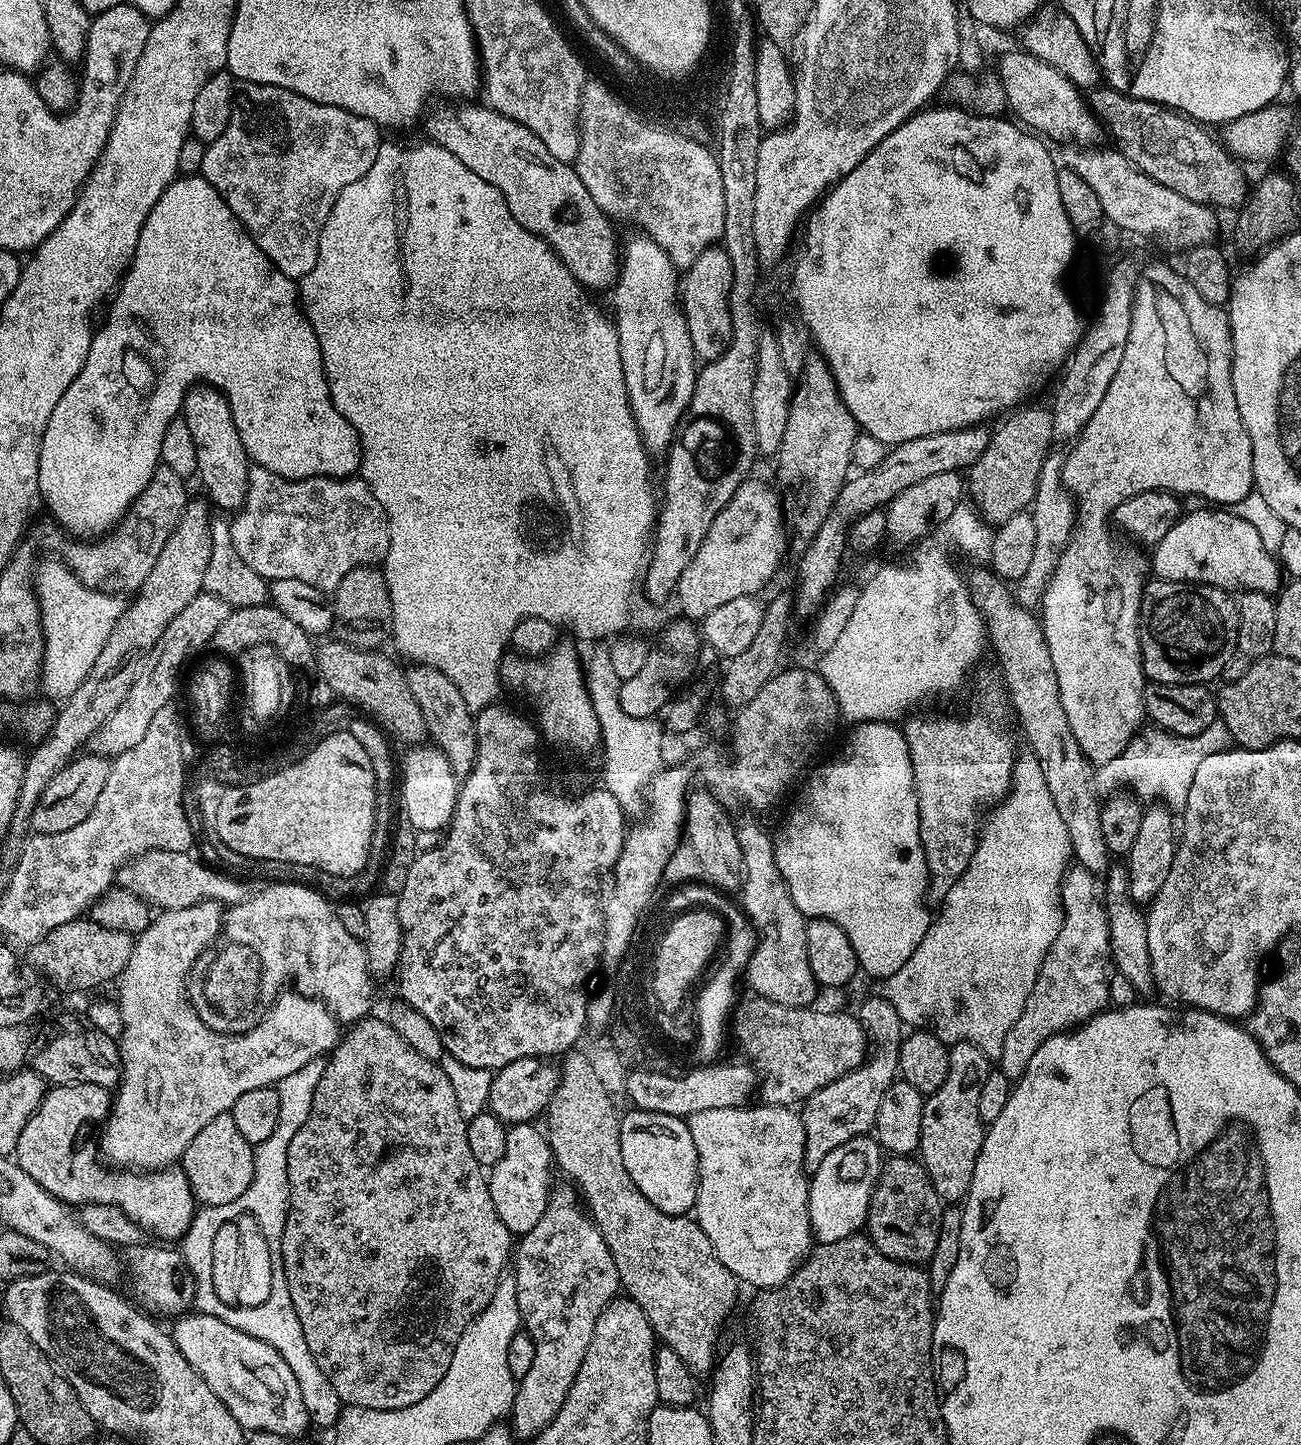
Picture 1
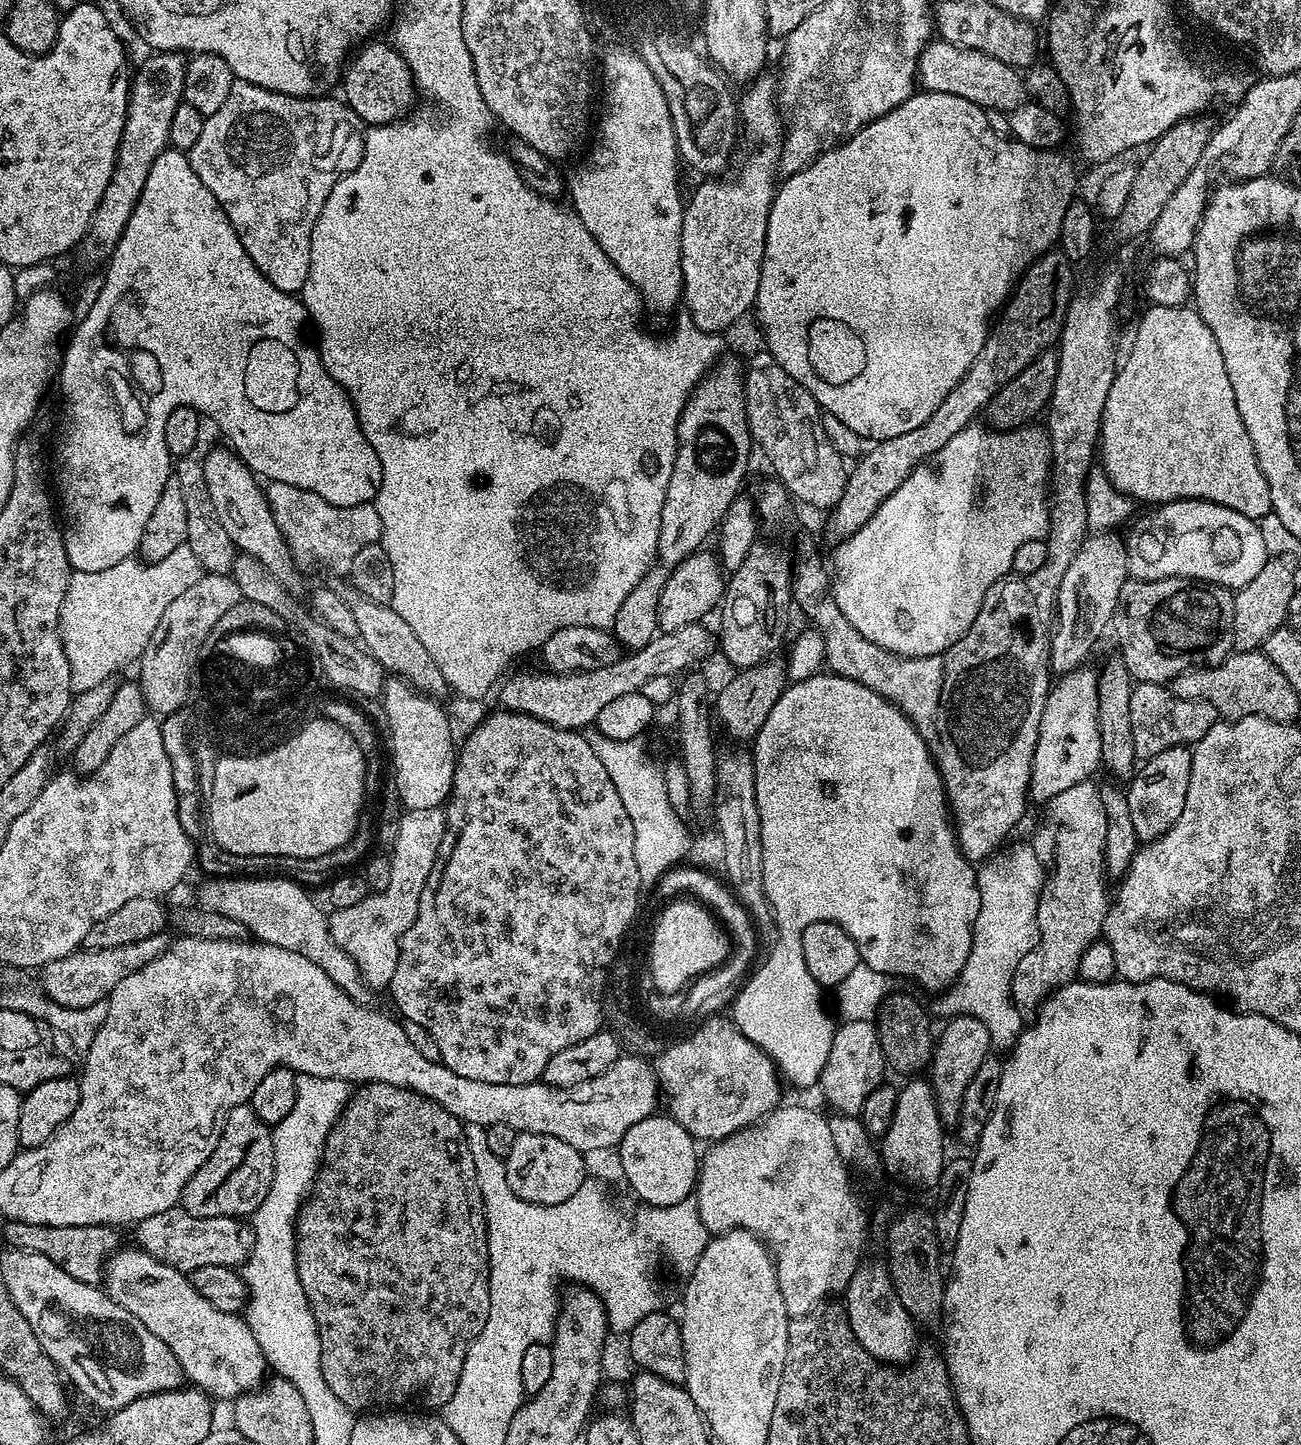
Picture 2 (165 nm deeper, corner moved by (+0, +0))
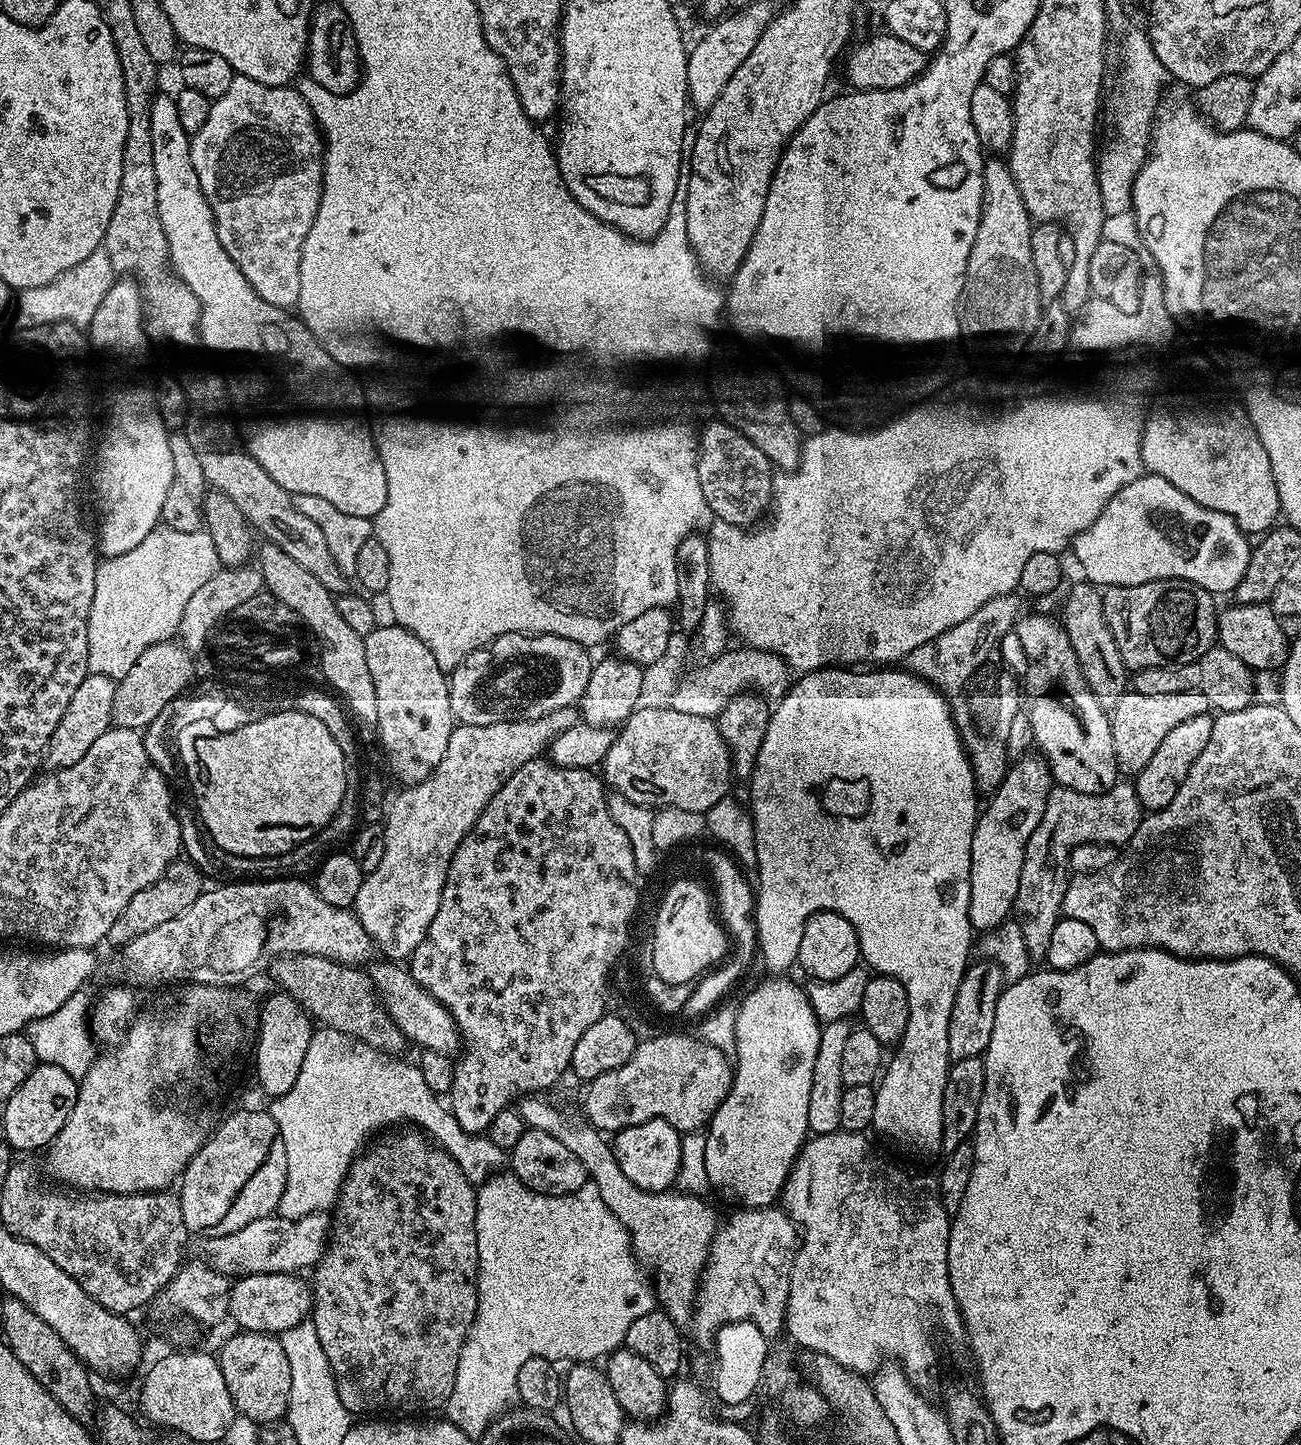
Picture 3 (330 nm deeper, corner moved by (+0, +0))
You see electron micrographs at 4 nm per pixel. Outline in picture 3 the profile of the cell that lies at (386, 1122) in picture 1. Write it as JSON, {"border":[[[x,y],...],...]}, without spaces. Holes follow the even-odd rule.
{"border":[[[396,1130],[391,1134],[381,1135],[379,1139],[380,1138],[381,1140],[378,1141],[373,1148],[371,1148],[371,1146],[365,1147],[360,1155],[353,1160],[348,1168],[348,1176],[344,1179],[344,1185],[340,1188],[340,1197],[338,1197],[334,1205],[334,1223],[330,1228],[330,1243],[325,1247],[324,1255],[320,1257],[320,1261],[316,1263],[315,1269],[310,1276],[310,1287],[314,1297],[314,1307],[310,1313],[310,1323],[316,1327],[318,1342],[322,1342],[322,1350],[326,1354],[326,1358],[332,1367],[334,1382],[338,1386],[338,1398],[342,1402],[342,1406],[346,1406],[346,1410],[350,1414],[357,1414],[356,1412],[372,1412],[368,1414],[408,1414],[404,1412],[436,1414],[439,1413],[436,1412],[439,1408],[441,1411],[441,1409],[447,1405],[450,1394],[454,1390],[454,1378],[458,1374],[458,1358],[460,1357],[460,1351],[464,1345],[464,1339],[467,1338],[468,1332],[472,1328],[472,1323],[476,1317],[476,1307],[478,1306],[478,1286],[476,1285],[476,1279],[478,1278],[480,1263],[478,1262],[478,1242],[476,1241],[476,1188],[466,1178],[466,1174],[462,1174],[462,1170],[458,1166],[458,1162],[454,1157],[452,1157],[446,1150],[442,1150],[439,1144],[425,1136],[423,1131]]]}

